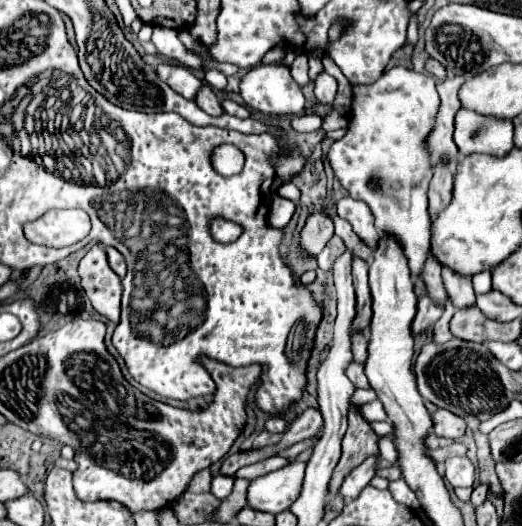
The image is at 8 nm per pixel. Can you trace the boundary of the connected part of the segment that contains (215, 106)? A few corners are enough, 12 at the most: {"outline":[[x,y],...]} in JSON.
{"outline":[[208,84],[198,92],[196,104],[210,116],[224,112]]}

